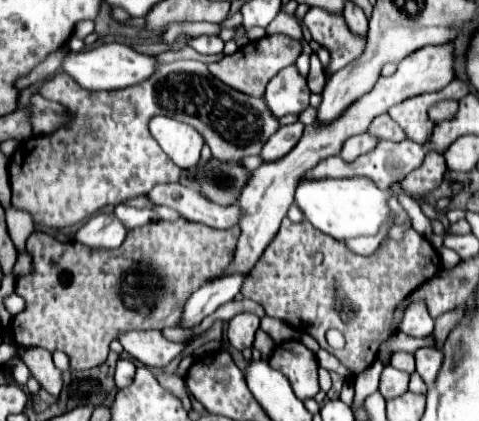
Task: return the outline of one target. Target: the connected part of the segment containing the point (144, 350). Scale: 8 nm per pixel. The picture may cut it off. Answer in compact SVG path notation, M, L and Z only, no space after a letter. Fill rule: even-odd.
M127 331L119 335L119 343L131 357L157 369L169 365L187 347L187 343L167 341L161 331Z

